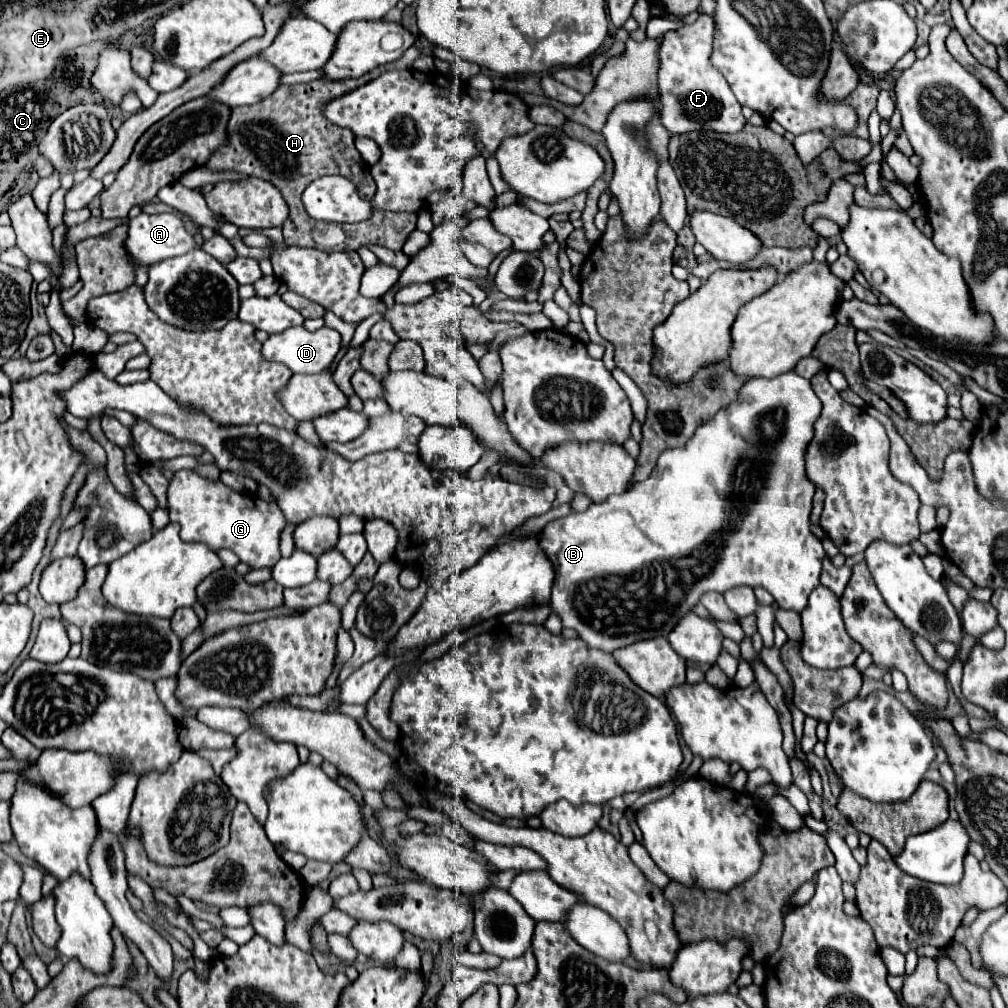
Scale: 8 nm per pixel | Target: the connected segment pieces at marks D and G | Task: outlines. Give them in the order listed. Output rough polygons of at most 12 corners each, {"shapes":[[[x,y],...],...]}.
{"shapes":[[[323,326],[273,334],[263,356],[293,374],[329,370],[341,334]],[[195,470],[169,480],[187,542],[251,568],[281,558],[277,504]]]}

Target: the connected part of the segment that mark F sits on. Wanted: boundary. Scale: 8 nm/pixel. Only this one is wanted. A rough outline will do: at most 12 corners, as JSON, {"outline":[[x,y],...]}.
{"outline":[[713,18],[667,32],[661,124],[673,134],[747,122],[709,64]]}

